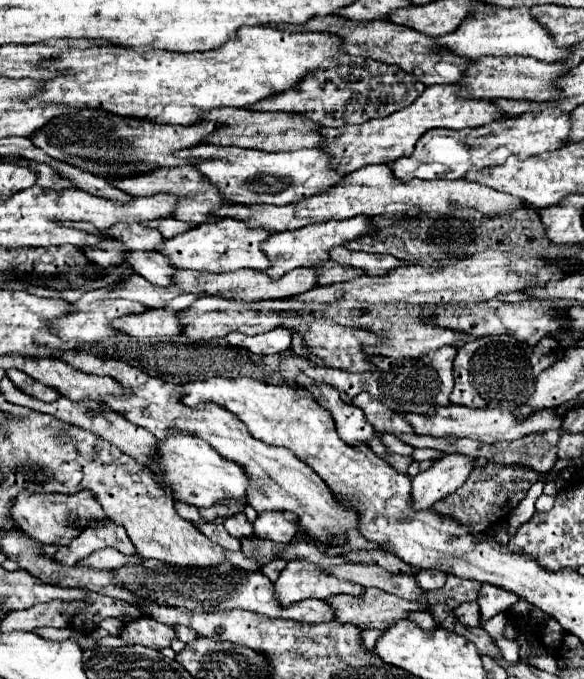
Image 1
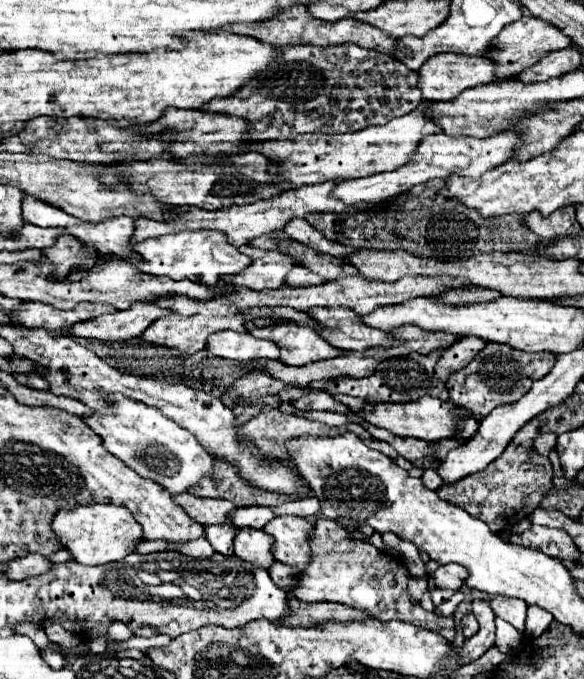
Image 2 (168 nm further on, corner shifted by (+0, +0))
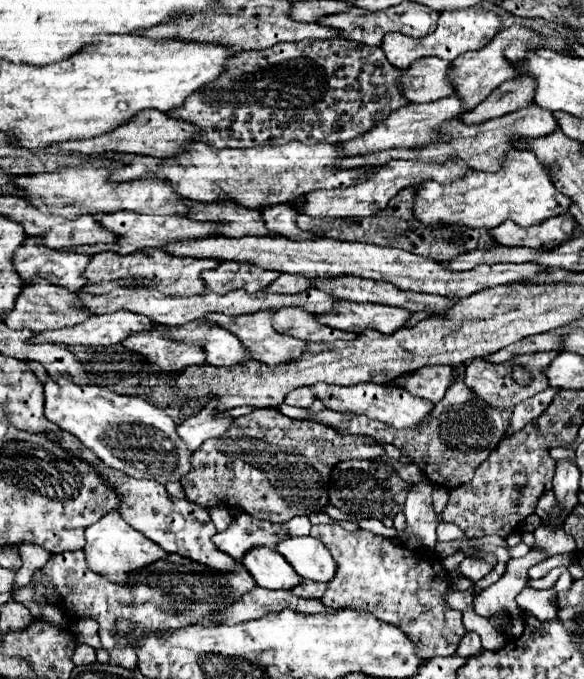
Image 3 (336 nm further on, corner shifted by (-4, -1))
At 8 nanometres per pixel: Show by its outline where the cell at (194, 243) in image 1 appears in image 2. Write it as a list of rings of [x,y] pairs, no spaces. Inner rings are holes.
[[[181,231],[177,235],[165,235],[157,239],[147,239],[131,247],[145,263],[151,265],[151,275],[165,275],[171,279],[189,279],[195,283],[203,283],[215,287],[219,283],[219,275],[223,273],[239,273],[249,267],[247,255],[239,253],[223,233],[217,231]]]

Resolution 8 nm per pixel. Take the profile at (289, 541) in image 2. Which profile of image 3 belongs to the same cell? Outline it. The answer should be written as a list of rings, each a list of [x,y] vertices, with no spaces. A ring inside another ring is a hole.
[[[311,534],[285,538],[277,544],[277,550],[293,564],[301,578],[317,582],[329,582],[329,578],[333,578],[335,562],[319,538]]]

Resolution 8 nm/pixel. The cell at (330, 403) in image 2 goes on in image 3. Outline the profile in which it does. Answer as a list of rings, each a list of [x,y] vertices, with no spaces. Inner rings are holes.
[[[303,386],[303,388],[297,388],[297,390],[289,392],[289,394],[287,394],[287,398],[285,398],[285,404],[301,406],[301,408],[309,408],[309,406],[317,400],[317,396],[315,396],[311,390],[313,390],[313,388]]]

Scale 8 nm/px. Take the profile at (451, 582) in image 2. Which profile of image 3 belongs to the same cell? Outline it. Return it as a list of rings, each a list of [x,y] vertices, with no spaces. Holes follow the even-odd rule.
[[[465,558],[459,566],[457,572],[465,578],[469,578],[473,584],[477,584],[485,574],[489,574],[489,566],[485,566],[485,562],[477,562],[477,558]]]

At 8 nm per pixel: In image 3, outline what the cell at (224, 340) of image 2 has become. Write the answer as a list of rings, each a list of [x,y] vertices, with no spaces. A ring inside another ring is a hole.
[[[189,322],[185,326],[169,328],[169,334],[185,338],[187,342],[205,342],[207,364],[235,366],[253,360],[253,354],[243,346],[243,342],[221,326],[201,326],[199,322]]]

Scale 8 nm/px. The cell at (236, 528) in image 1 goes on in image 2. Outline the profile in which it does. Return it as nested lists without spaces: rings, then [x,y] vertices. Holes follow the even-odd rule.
[[[243,529],[235,537],[235,555],[259,569],[269,571],[273,565],[273,539],[265,531]]]

